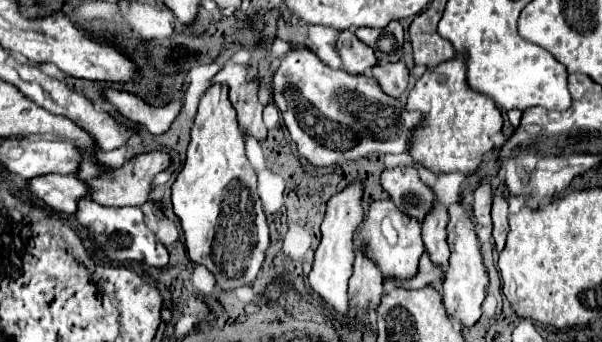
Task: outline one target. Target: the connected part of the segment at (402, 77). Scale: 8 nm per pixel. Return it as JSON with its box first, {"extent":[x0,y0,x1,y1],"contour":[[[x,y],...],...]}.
{"extent":[373,61,409,99],"contour":[[[403,61],[399,63],[379,63],[373,67],[373,77],[379,81],[383,91],[399,99],[409,83],[409,71]]]}

